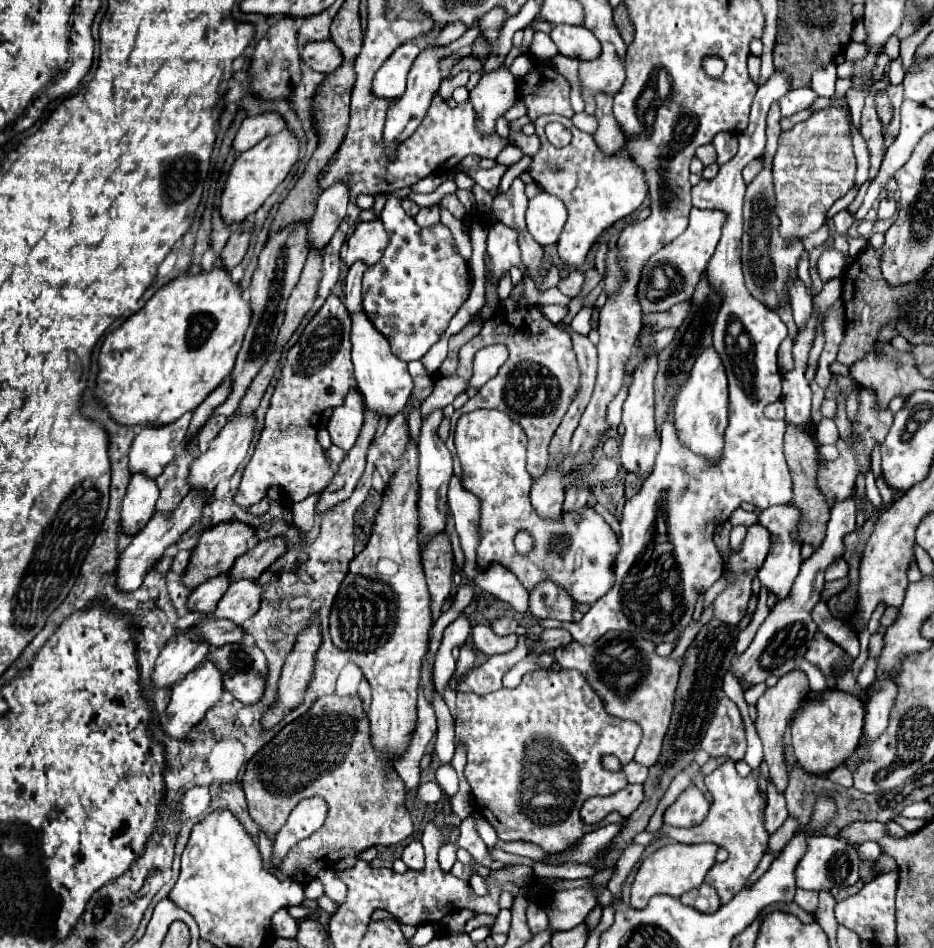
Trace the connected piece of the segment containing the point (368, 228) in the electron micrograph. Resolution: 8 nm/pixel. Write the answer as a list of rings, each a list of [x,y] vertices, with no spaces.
[[[378,219],[370,223],[360,223],[348,239],[348,251],[344,257],[346,267],[352,267],[356,261],[362,261],[368,267],[376,265],[382,257],[382,251],[386,249],[386,243],[388,235]]]

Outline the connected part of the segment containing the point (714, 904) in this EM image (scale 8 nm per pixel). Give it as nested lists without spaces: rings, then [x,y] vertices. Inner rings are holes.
[[[702,883],[698,889],[692,889],[690,893],[682,895],[682,901],[686,905],[692,905],[694,909],[702,911],[702,913],[714,913],[720,909],[720,897],[714,891],[714,887],[710,887],[708,883]]]

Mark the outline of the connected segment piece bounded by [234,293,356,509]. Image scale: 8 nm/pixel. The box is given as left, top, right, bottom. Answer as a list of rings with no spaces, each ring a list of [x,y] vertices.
[[[330,293],[320,311],[304,327],[298,343],[288,349],[286,363],[264,417],[264,429],[244,469],[234,503],[246,509],[266,497],[268,489],[274,485],[278,485],[292,503],[322,493],[334,477],[334,467],[326,461],[324,449],[316,441],[318,421],[322,411],[342,405],[350,389],[356,389],[350,361],[350,313],[340,297]]]

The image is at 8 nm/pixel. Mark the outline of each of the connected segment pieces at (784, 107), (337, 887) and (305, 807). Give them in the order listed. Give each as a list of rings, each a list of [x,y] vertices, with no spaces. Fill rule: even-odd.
[[[810,87],[792,89],[792,91],[788,91],[788,93],[778,101],[778,105],[780,105],[782,115],[784,115],[784,117],[790,117],[790,115],[794,115],[794,113],[798,113],[798,111],[802,111],[802,109],[808,109],[808,107],[814,103],[816,97],[818,97],[818,95],[816,95]]]
[[[326,869],[326,871],[320,871],[318,873],[318,879],[322,881],[324,885],[324,893],[336,901],[336,903],[342,903],[346,899],[346,893],[348,893],[348,887],[336,877],[336,871],[334,869]]]
[[[308,797],[302,799],[290,813],[286,825],[274,837],[274,849],[270,857],[272,869],[282,865],[288,849],[294,847],[298,841],[310,837],[314,831],[322,827],[326,819],[326,801],[322,797]]]

